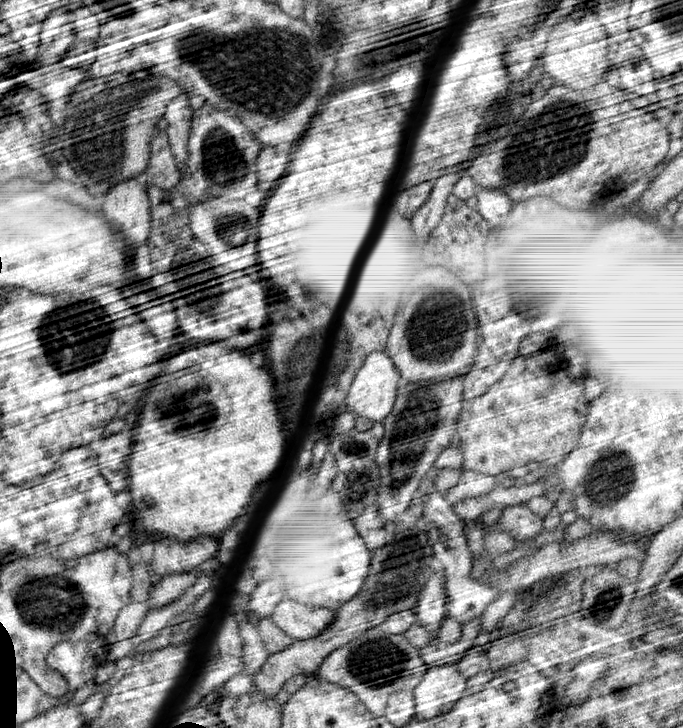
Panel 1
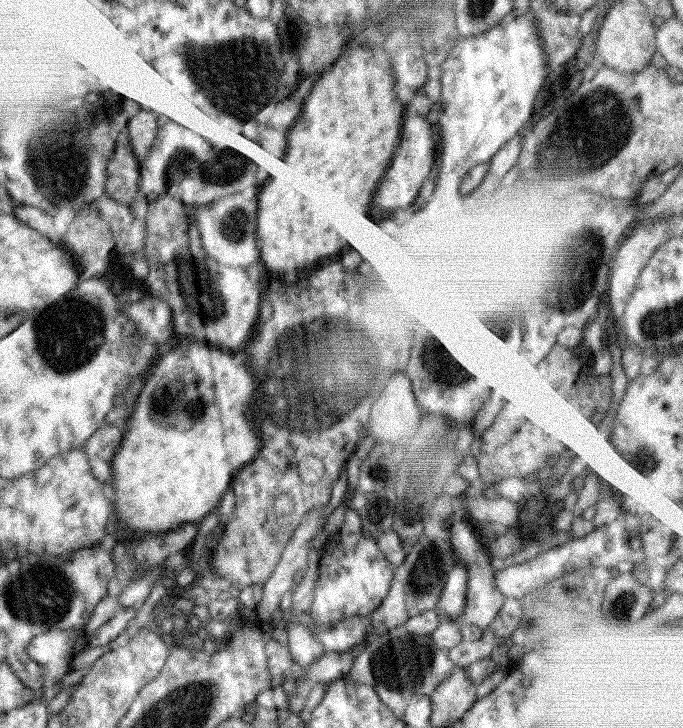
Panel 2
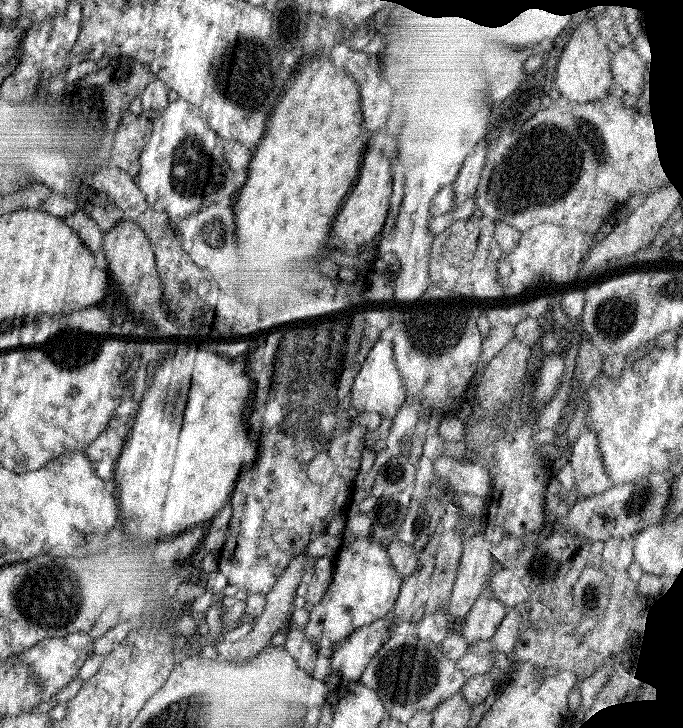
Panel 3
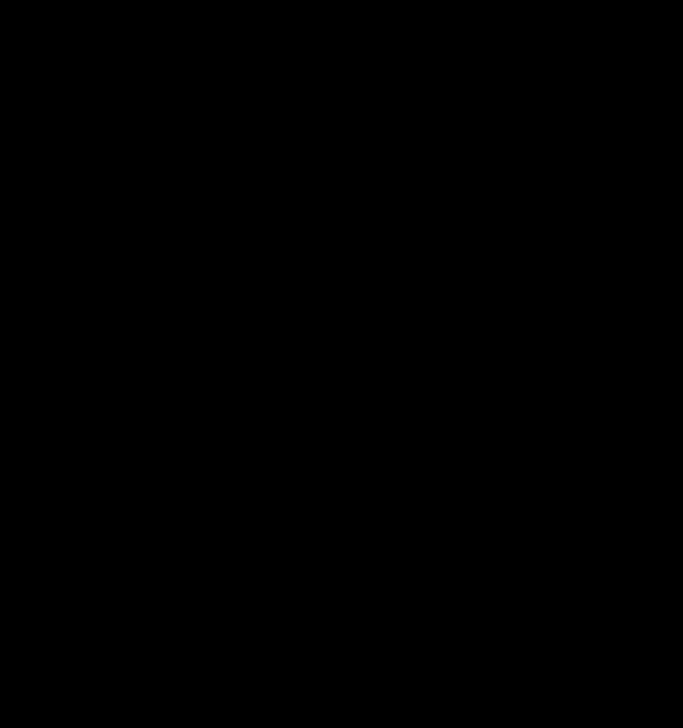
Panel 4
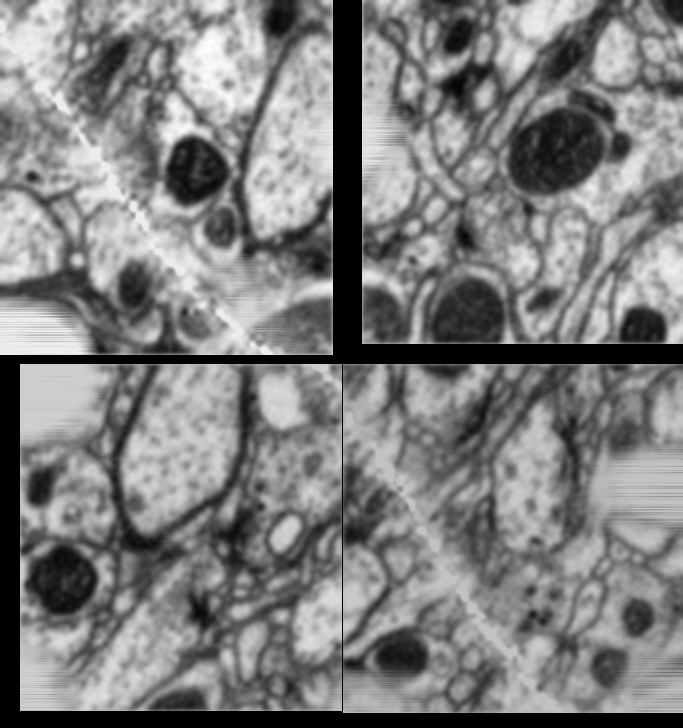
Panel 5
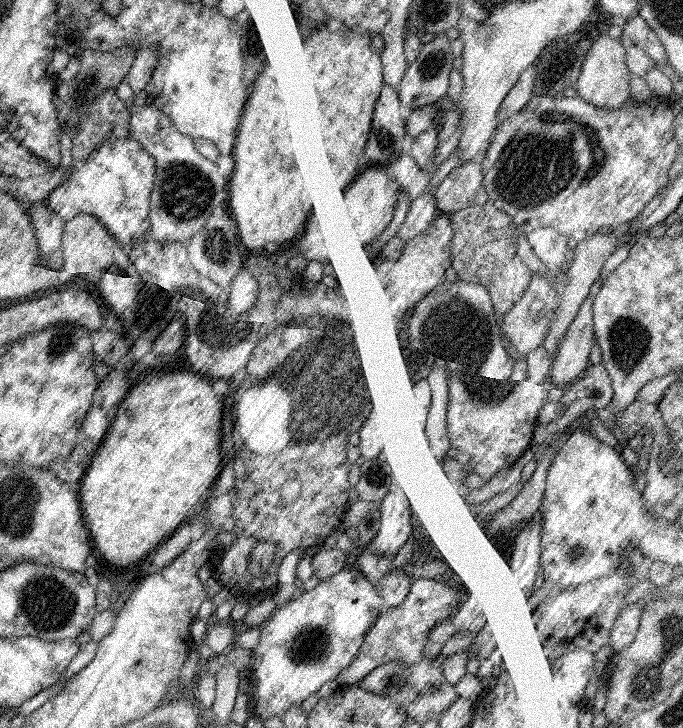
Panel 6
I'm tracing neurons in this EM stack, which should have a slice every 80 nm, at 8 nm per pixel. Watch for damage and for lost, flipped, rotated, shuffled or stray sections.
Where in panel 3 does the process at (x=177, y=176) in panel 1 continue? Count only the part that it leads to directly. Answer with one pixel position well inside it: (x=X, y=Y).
(x=135, y=132)

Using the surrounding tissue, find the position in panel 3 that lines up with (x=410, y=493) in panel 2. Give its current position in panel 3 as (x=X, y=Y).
(x=427, y=491)

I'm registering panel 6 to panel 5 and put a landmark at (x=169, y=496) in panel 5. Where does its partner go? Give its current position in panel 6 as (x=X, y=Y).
(x=144, y=520)

